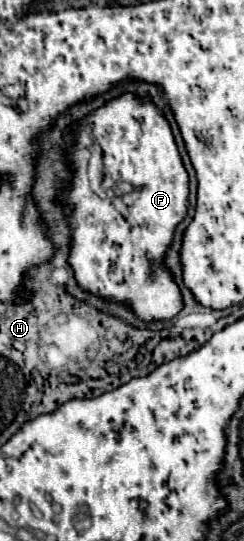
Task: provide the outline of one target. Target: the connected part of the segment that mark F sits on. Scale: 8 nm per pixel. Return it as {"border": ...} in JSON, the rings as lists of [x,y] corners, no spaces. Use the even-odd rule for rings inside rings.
{"border":[[[125,92],[119,98],[107,100],[101,108],[93,110],[87,116],[87,120],[81,124],[81,128],[77,130],[77,136],[73,140],[73,152],[65,154],[63,158],[71,170],[71,184],[59,194],[57,202],[71,208],[69,220],[73,224],[73,230],[71,230],[71,238],[69,238],[67,262],[73,268],[77,286],[83,292],[103,298],[105,302],[115,302],[115,304],[127,306],[129,310],[133,310],[133,314],[139,320],[145,320],[145,322],[171,320],[173,316],[177,316],[183,310],[183,296],[181,296],[181,290],[179,290],[175,278],[163,268],[163,258],[173,244],[175,228],[187,216],[189,174],[183,166],[171,126],[169,126],[167,118],[163,116],[163,112],[157,108],[157,104],[149,96],[137,96],[133,92]],[[95,148],[99,148],[99,150],[113,148],[113,158],[119,160],[119,174],[135,174],[133,196],[131,196],[131,200],[123,198],[127,212],[129,212],[127,218],[123,218],[115,210],[115,206],[111,202],[115,196],[113,190],[105,190],[105,184],[101,182],[101,186],[103,186],[101,190],[105,194],[99,196],[91,188],[89,156],[91,156],[91,150],[95,150]]]}

